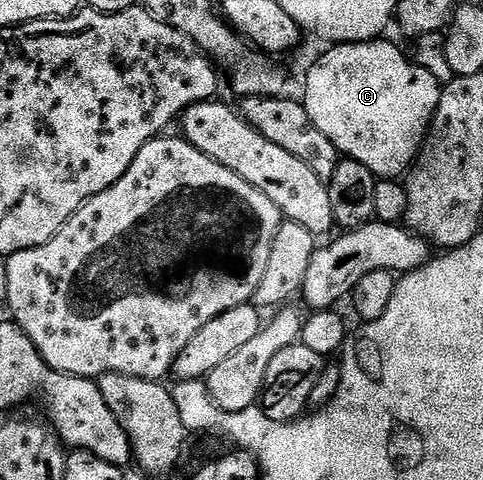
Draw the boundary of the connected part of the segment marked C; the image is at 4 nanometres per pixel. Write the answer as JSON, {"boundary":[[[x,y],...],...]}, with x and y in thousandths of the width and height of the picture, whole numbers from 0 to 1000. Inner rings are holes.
{"boundary":[[[793,88],[706,90],[677,102],[677,108],[646,135],[644,150],[636,156],[636,175],[627,181],[623,213],[627,225],[640,235],[640,252],[648,252],[648,260],[656,260],[656,269],[665,269],[665,277],[673,277],[673,285],[681,285],[681,294],[689,294],[689,302],[700,310],[704,325],[756,344],[756,352],[770,356],[785,373],[826,373],[865,333],[870,313],[884,288],[884,271],[892,267],[892,246],[899,244],[901,229],[909,217],[913,177],[905,169],[905,160],[896,160],[896,152],[886,152],[882,144],[872,144],[872,135],[863,135],[845,117],[841,123],[830,100],[816,98],[810,90]]]}

